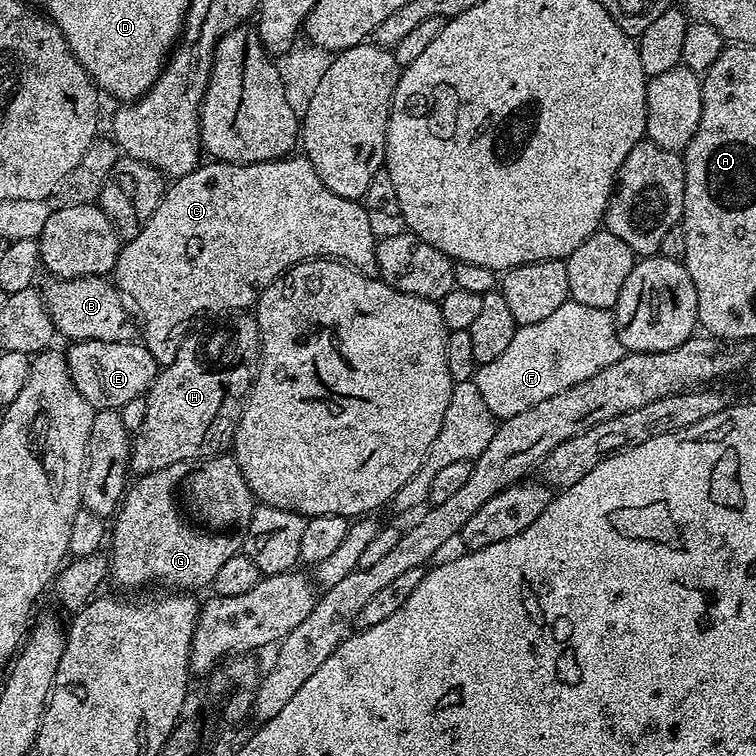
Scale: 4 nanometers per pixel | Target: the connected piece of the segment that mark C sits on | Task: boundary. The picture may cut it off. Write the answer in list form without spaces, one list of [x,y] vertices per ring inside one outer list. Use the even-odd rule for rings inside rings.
[[[293,154],[284,156],[281,160],[258,162],[257,164],[204,162],[190,174],[175,177],[167,185],[163,198],[158,202],[158,210],[154,210],[154,214],[150,214],[150,218],[144,223],[140,233],[131,237],[121,247],[114,269],[114,283],[124,293],[125,297],[131,301],[135,311],[138,313],[138,320],[142,325],[142,343],[144,347],[150,350],[150,354],[156,360],[157,365],[163,366],[172,361],[180,341],[189,335],[191,328],[188,327],[191,326],[192,319],[195,316],[200,316],[203,312],[224,314],[229,310],[251,309],[255,305],[257,298],[260,297],[260,292],[266,290],[266,286],[270,286],[279,276],[283,276],[288,269],[294,267],[295,264],[302,264],[305,260],[317,258],[343,260],[362,274],[376,276],[376,245],[378,236],[372,233],[372,220],[368,216],[372,217],[369,209],[361,201],[351,200],[350,198],[338,198],[338,194],[334,194],[334,190],[326,190],[322,178],[318,178],[314,166],[308,161],[307,156],[303,154]]]

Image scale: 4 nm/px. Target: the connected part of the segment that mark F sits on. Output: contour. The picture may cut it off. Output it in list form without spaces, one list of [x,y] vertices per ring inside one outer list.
[[[570,298],[550,318],[519,325],[506,351],[494,362],[477,367],[474,381],[486,408],[506,421],[570,386],[578,386],[578,382],[594,378],[598,370],[614,366],[625,354],[622,342],[618,342],[613,313],[606,308],[582,306]]]

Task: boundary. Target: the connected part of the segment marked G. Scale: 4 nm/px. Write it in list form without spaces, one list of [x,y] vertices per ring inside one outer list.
[[[165,468],[145,472],[124,493],[124,499],[110,528],[110,580],[124,588],[163,586],[168,590],[207,589],[218,575],[218,569],[229,559],[228,552],[240,549],[232,540],[208,540],[192,528],[180,524],[172,508],[172,484],[176,476]]]

